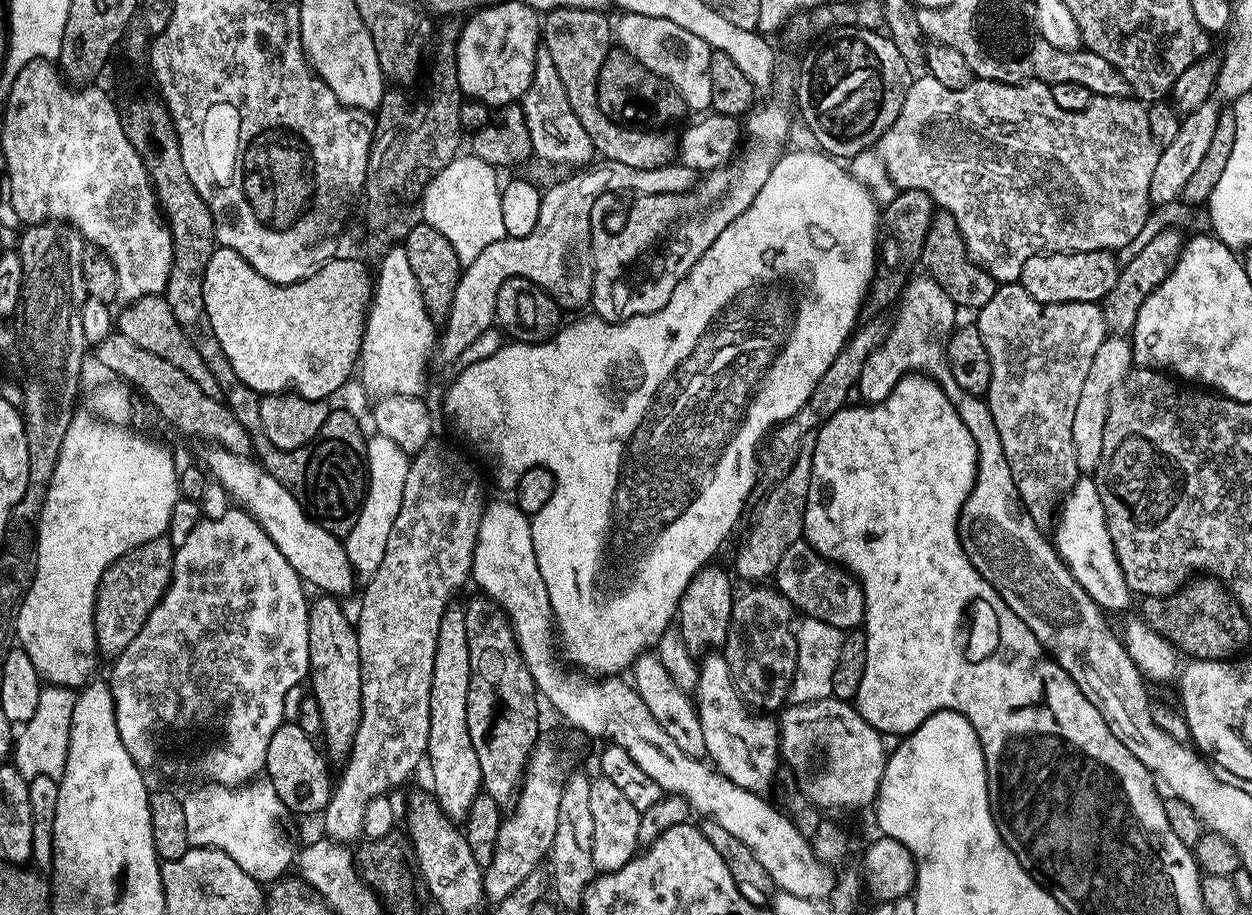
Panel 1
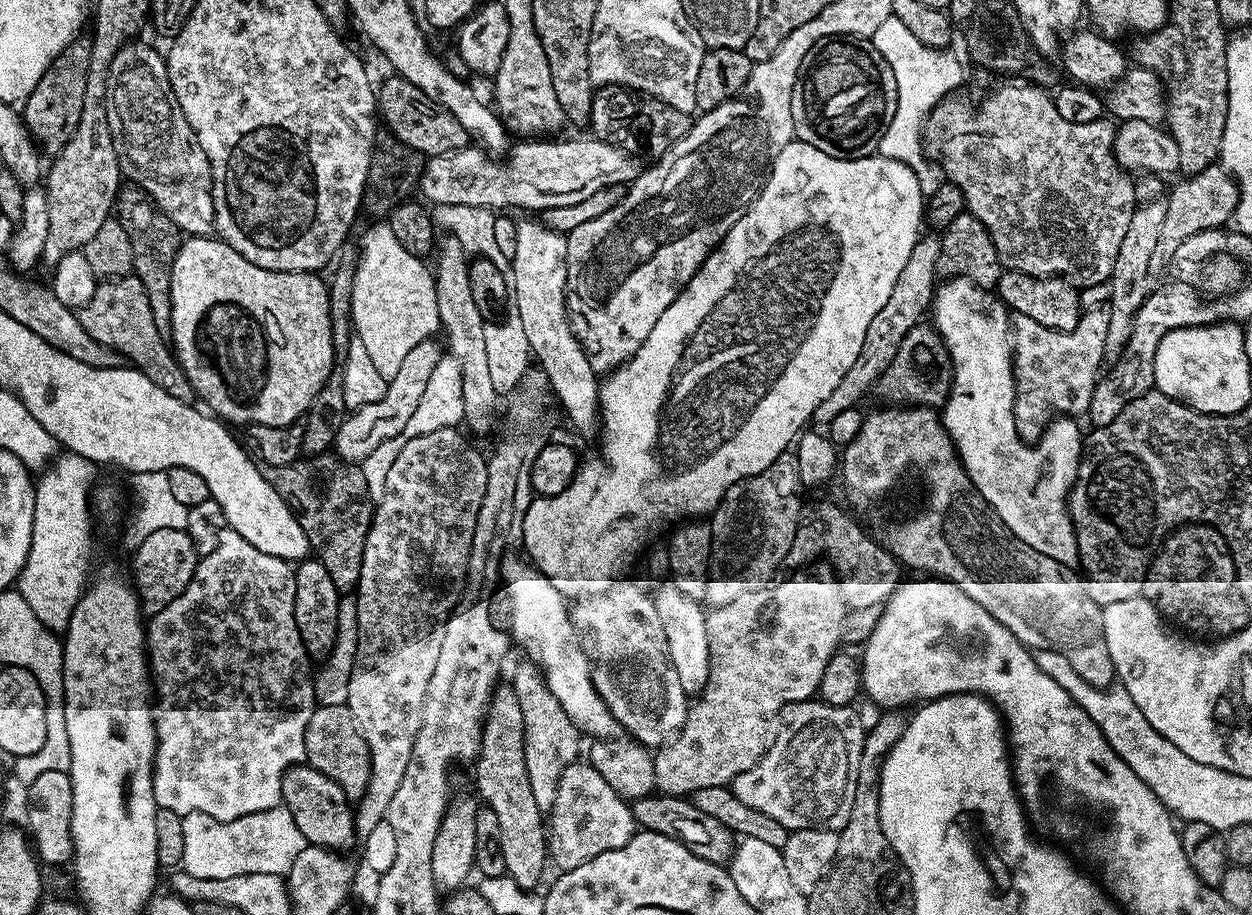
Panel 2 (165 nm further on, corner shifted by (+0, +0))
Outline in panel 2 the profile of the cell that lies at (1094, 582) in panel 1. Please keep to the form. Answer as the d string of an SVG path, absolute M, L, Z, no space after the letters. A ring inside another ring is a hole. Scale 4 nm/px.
M965 276L945 279L935 289L930 305L930 320L940 333L941 340L948 348L948 356L952 359L952 393L949 396L947 393L943 401L942 423L954 441L960 463L964 465L972 484L982 494L984 501L995 510L1001 522L1019 540L1026 542L1026 546L1038 550L1038 554L1054 558L1054 562L1059 564L1075 565L1079 561L1080 551L1072 517L1068 515L1068 492L1076 481L1076 471L1080 469L1082 459L1082 436L1080 440L1077 421L1070 416L1057 415L1045 428L1039 440L1021 440L1012 413L1016 379L1012 376L1010 312L995 291L978 287Z

